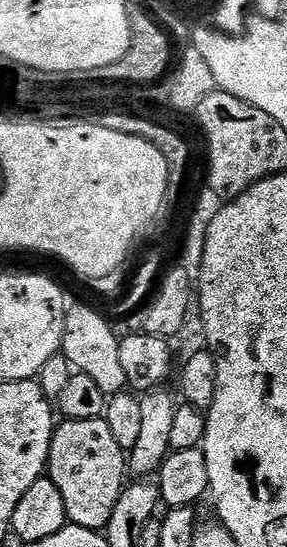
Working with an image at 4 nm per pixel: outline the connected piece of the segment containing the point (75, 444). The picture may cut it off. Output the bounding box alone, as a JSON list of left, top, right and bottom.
[46,419,129,530]

